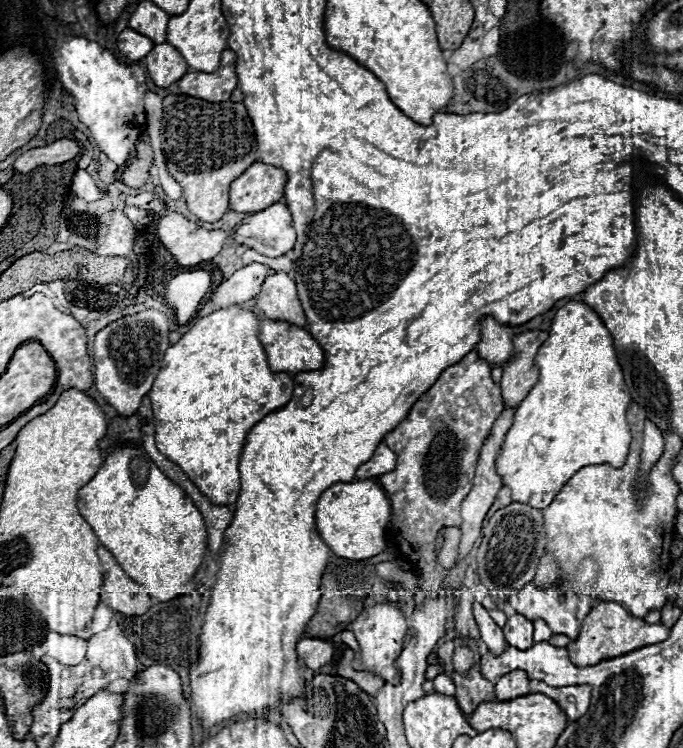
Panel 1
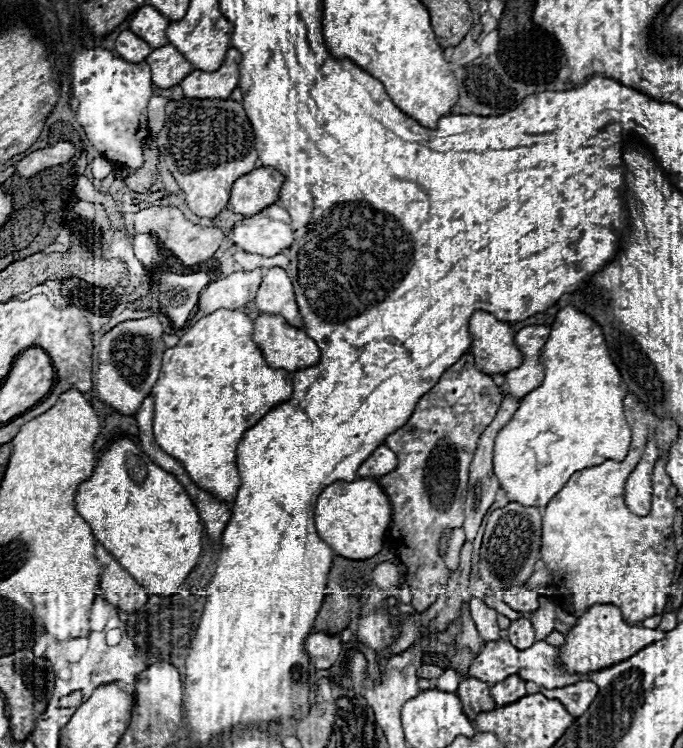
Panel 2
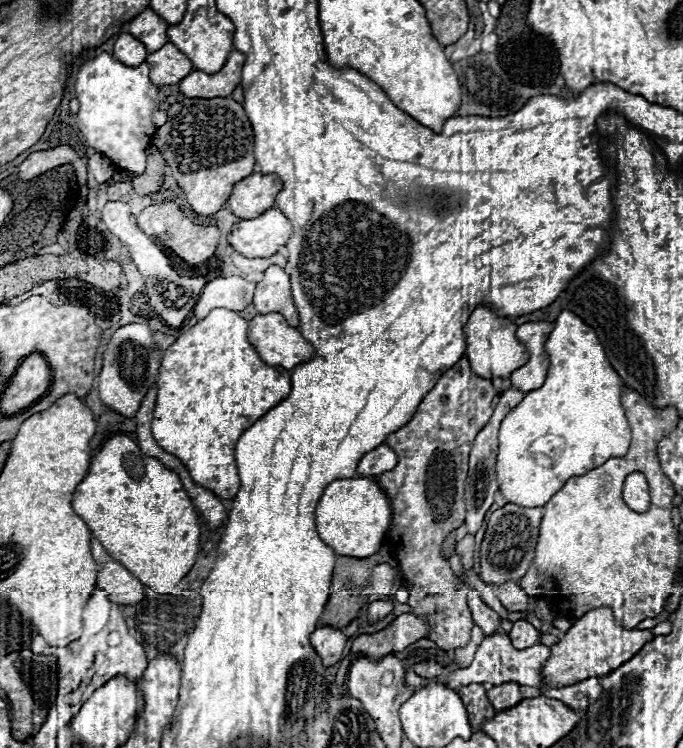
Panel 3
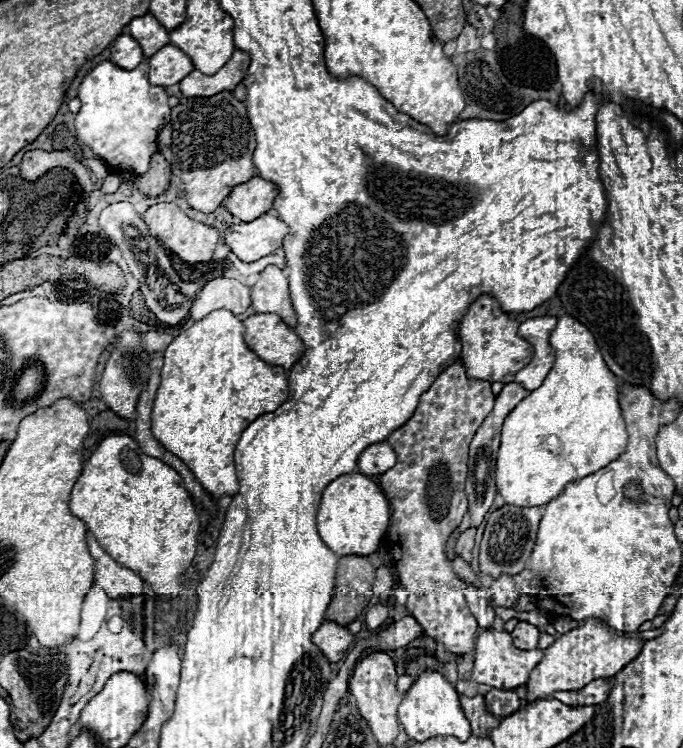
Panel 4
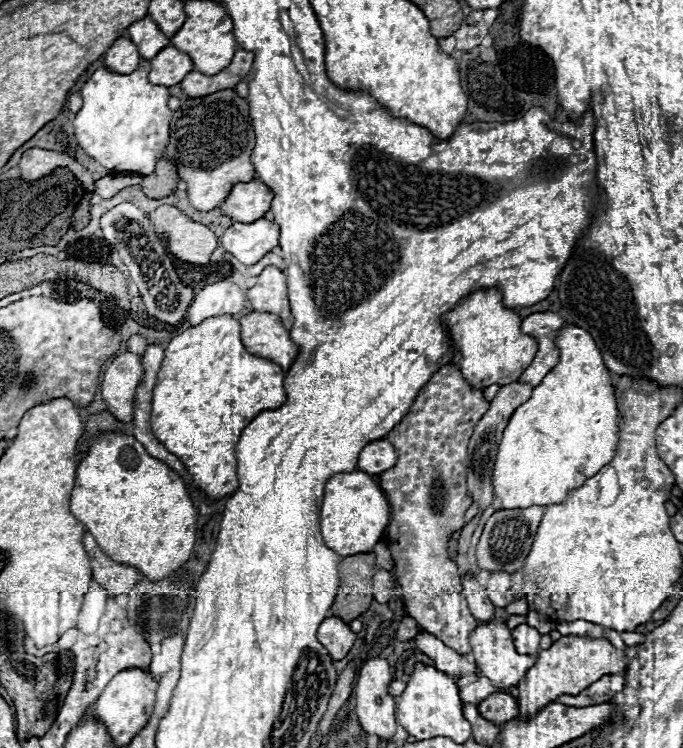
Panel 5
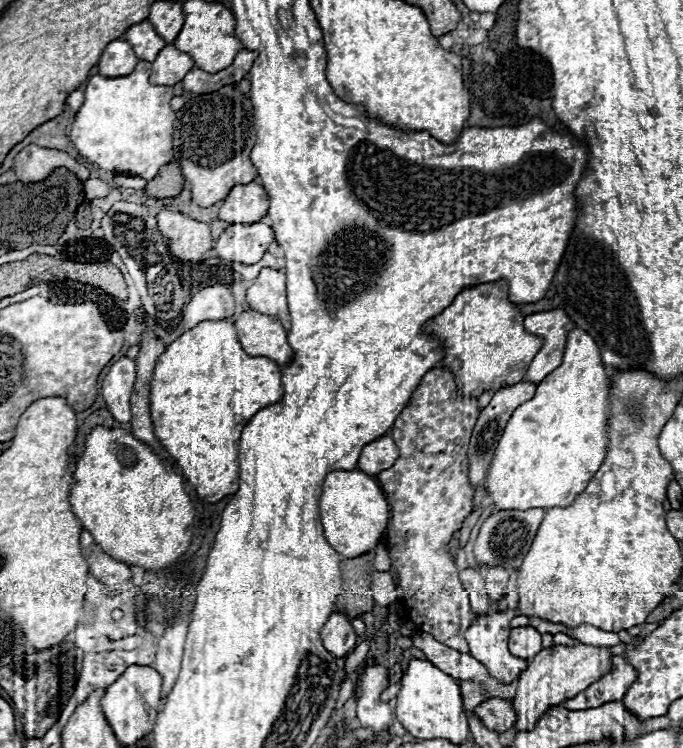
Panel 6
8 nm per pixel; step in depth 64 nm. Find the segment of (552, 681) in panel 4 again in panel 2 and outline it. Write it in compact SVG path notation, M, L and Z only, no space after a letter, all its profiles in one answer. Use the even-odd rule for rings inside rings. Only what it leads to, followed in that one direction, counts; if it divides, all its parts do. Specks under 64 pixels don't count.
M596 604L584 616L578 618L578 622L566 634L564 644L558 646L558 664L570 674L598 672L626 660L628 656L634 656L634 652L642 650L646 644L652 644L654 640L662 640L662 636L664 632L660 630L626 624L618 608L614 608L612 604Z

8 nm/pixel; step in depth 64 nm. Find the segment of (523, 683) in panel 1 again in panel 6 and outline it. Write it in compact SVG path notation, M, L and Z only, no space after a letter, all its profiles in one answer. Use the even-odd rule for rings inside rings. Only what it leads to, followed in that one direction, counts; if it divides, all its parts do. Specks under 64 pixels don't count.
M490 698L482 702L476 710L474 716L492 732L508 732L514 726L514 712L512 712L512 702L502 700L502 698Z

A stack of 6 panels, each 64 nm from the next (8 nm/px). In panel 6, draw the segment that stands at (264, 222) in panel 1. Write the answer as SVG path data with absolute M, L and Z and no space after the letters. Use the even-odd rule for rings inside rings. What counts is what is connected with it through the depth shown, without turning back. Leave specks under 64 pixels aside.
M230 224L214 244L216 258L256 264L266 252L268 244L274 242L274 230L268 224Z

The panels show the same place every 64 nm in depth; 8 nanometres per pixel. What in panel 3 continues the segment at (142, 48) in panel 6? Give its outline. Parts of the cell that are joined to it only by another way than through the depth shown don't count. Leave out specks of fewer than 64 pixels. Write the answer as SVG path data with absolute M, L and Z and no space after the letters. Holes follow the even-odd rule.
M144 10L130 22L130 34L138 38L148 52L160 50L164 44L168 44L166 36L168 24L154 12L154 10Z

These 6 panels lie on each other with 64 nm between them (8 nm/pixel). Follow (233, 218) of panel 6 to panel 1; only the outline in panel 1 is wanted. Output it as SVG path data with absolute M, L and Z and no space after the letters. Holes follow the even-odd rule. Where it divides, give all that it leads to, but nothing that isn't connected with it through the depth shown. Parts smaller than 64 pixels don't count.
M254 162L238 180L230 184L230 204L234 212L262 212L282 200L286 172L276 166Z

